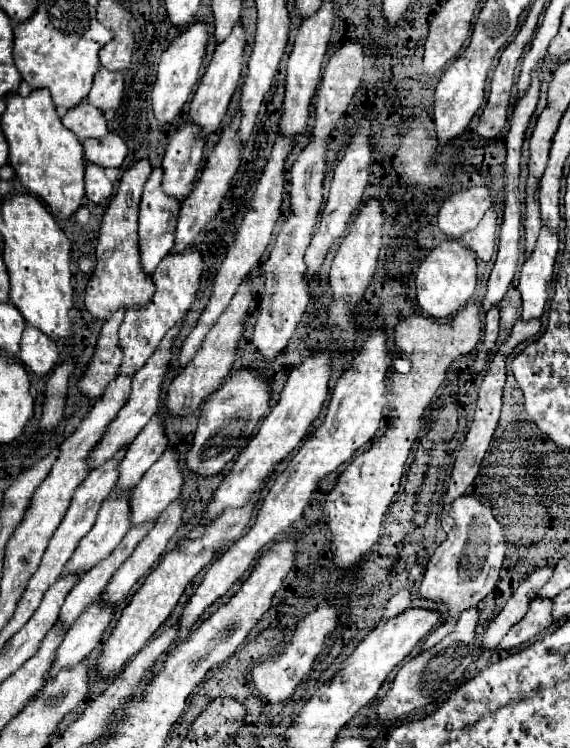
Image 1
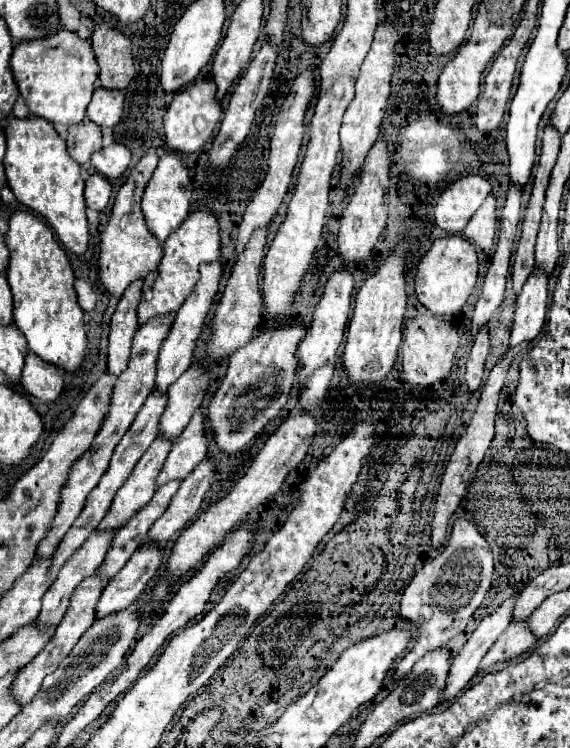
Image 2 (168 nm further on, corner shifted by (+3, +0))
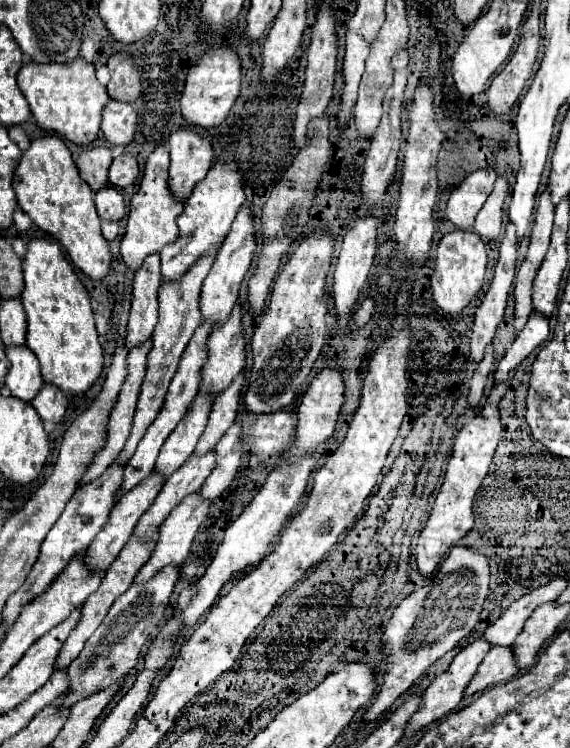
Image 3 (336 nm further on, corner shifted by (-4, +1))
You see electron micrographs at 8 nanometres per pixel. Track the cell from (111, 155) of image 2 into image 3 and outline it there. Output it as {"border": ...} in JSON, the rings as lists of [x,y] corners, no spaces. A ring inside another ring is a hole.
{"border":[[[130,153],[114,157],[114,161],[112,161],[110,169],[108,169],[108,181],[110,181],[110,185],[120,187],[120,189],[134,185],[136,179],[138,179],[138,175],[140,175],[138,161]]]}

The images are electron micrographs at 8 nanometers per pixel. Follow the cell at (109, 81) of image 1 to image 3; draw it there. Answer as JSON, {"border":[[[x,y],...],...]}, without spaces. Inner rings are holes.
{"border":[[[110,99],[102,111],[102,133],[114,145],[126,145],[136,131],[136,111],[130,103]]]}

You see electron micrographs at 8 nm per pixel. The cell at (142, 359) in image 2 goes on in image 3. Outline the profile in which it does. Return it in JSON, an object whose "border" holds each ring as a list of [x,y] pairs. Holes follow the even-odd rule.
{"border":[[[200,259],[198,265],[194,265],[190,269],[190,275],[186,275],[186,279],[182,279],[182,283],[174,283],[174,287],[160,287],[158,291],[158,303],[160,303],[160,315],[158,315],[158,323],[152,335],[152,349],[148,353],[148,367],[146,367],[146,375],[144,375],[144,383],[140,387],[138,393],[138,405],[134,411],[134,419],[132,419],[132,431],[126,439],[124,449],[118,453],[116,461],[118,465],[124,465],[132,453],[136,451],[138,441],[142,439],[144,431],[148,429],[148,425],[156,419],[162,403],[164,403],[164,395],[168,391],[170,379],[178,367],[178,359],[182,355],[182,351],[186,349],[192,333],[196,331],[198,323],[200,323],[200,315],[198,315],[198,295],[200,295],[200,287],[202,287],[202,279],[208,275],[212,267],[212,259]]]}

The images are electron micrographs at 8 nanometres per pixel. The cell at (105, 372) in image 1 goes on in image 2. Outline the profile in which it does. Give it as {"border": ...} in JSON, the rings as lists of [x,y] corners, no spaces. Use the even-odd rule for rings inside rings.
{"border":[[[135,280],[127,292],[123,292],[117,310],[111,320],[111,334],[109,334],[109,366],[107,372],[113,376],[119,376],[125,372],[129,354],[131,354],[131,342],[135,332],[139,330],[139,320],[137,320],[137,306],[139,306],[139,296],[141,296],[143,280]]]}

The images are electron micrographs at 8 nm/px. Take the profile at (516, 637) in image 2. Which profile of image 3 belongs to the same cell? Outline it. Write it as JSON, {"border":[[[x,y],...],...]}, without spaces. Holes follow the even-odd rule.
{"border":[[[504,645],[504,647],[492,647],[490,653],[484,657],[480,663],[476,675],[472,677],[470,685],[466,687],[466,695],[474,695],[478,691],[490,689],[502,681],[512,679],[514,675],[520,673],[520,667],[516,665],[514,649]]]}

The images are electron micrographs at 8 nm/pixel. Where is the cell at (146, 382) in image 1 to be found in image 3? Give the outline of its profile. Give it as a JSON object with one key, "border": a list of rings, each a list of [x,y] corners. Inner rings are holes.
{"border":[[[240,207],[230,233],[226,235],[226,243],[222,245],[222,251],[218,251],[214,265],[210,269],[210,273],[206,275],[204,283],[202,283],[202,293],[200,293],[200,313],[202,313],[202,323],[212,323],[212,329],[216,329],[218,325],[222,325],[228,315],[232,313],[234,305],[236,305],[236,297],[238,297],[238,289],[240,283],[246,275],[246,271],[250,269],[252,257],[254,257],[254,215],[250,213],[250,209]]]}

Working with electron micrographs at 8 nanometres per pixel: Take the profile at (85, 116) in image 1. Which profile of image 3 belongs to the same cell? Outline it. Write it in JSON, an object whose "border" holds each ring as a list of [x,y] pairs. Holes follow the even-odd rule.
{"border":[[[104,145],[86,147],[80,151],[76,159],[80,177],[92,187],[92,191],[98,191],[98,187],[104,187],[108,183],[110,163],[112,163],[112,149]]]}

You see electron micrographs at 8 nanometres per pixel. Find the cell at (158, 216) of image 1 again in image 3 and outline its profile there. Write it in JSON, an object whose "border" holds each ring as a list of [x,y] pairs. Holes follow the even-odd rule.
{"border":[[[176,129],[170,135],[170,169],[168,187],[176,201],[192,195],[192,189],[202,181],[212,167],[212,145],[194,129]]]}

